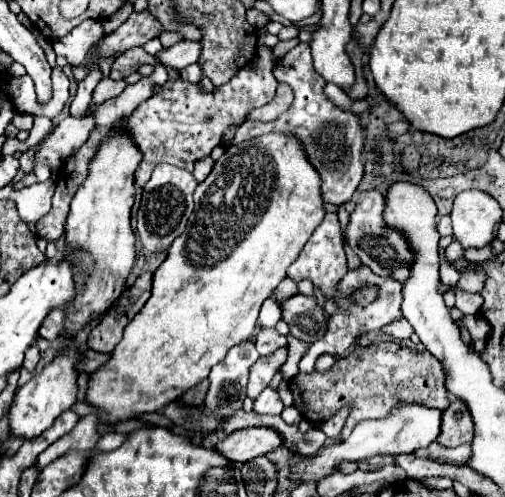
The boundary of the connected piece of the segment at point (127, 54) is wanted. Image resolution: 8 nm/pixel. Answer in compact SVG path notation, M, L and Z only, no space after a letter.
M132 47L128 51L124 51L114 63L112 63L112 71L110 71L110 79L118 81L128 77L130 73L134 73L138 69L138 65L142 63L156 63L156 57L152 57L150 53L146 53L142 47Z

